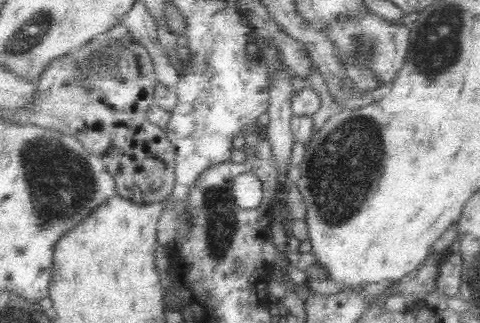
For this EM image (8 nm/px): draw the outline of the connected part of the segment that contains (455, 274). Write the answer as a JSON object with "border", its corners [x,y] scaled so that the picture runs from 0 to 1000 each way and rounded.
{"border":[[[952,777],[919,783],[919,808],[910,814],[906,892],[919,913],[952,916],[960,876],[963,799]]]}

